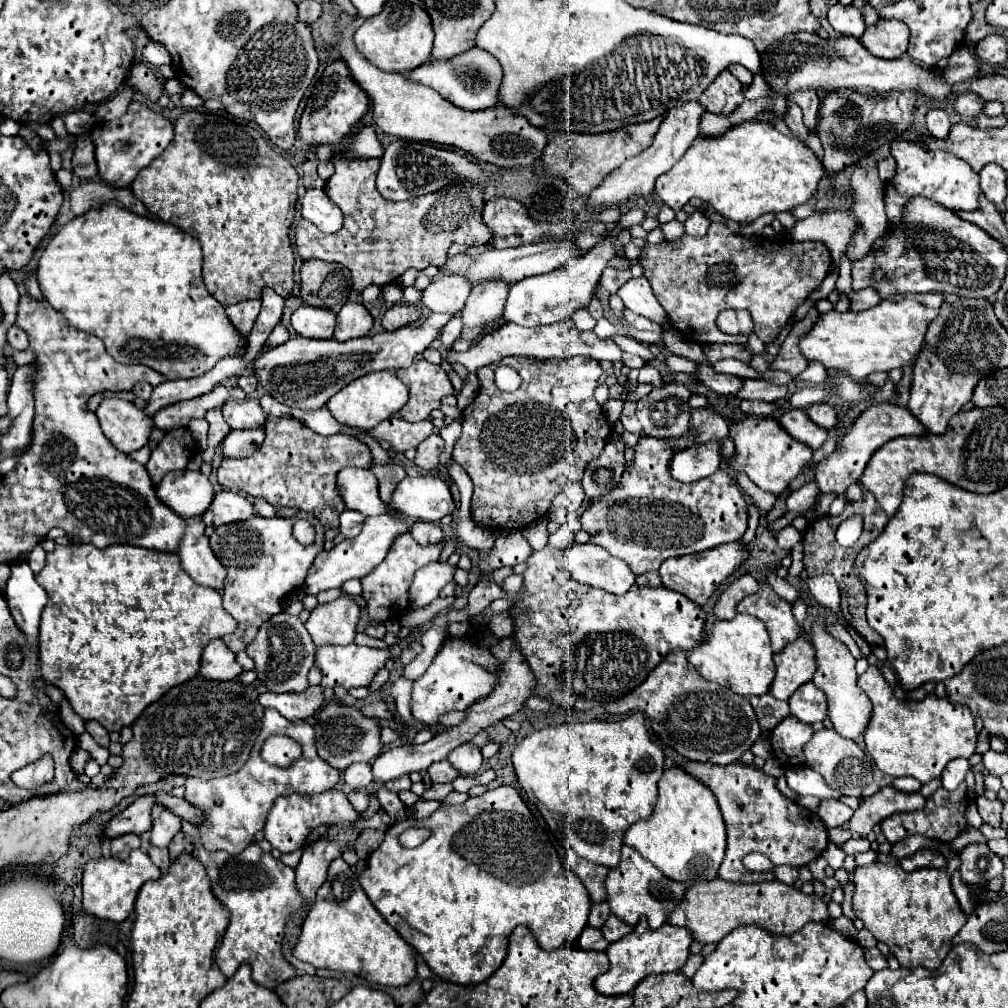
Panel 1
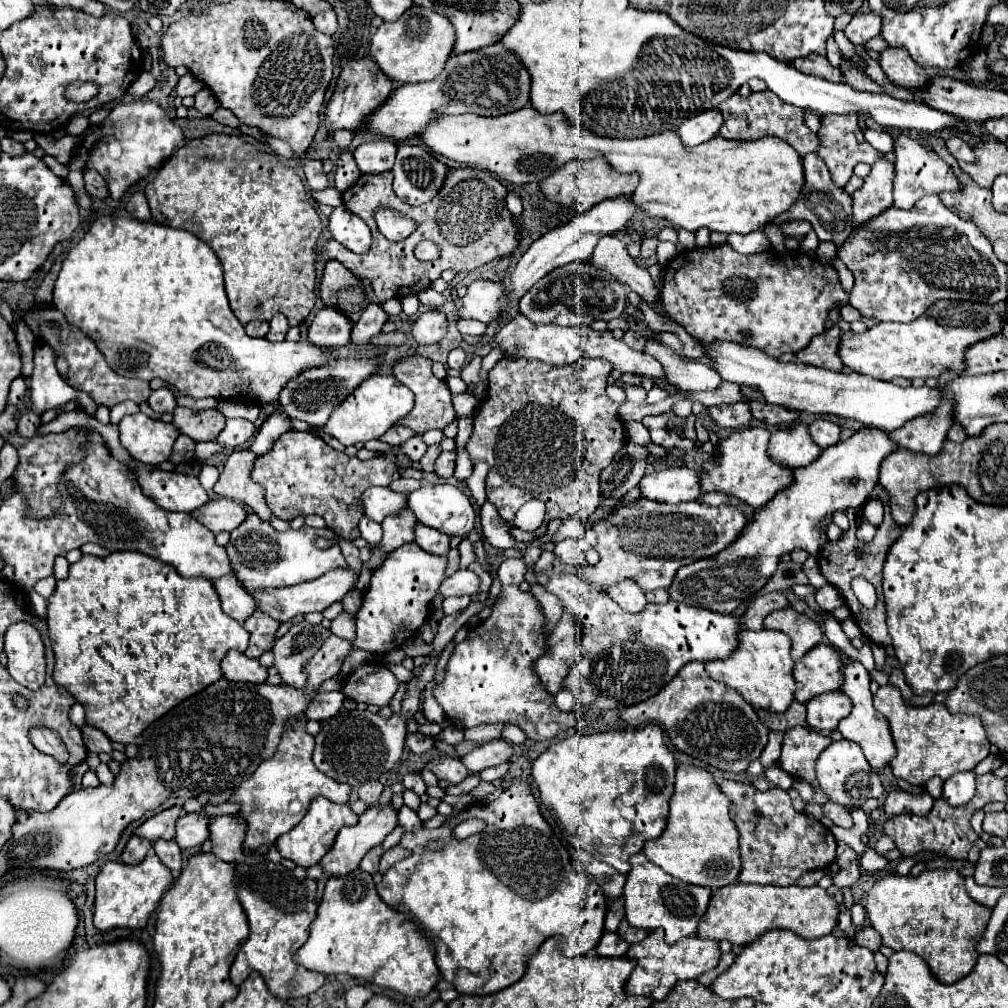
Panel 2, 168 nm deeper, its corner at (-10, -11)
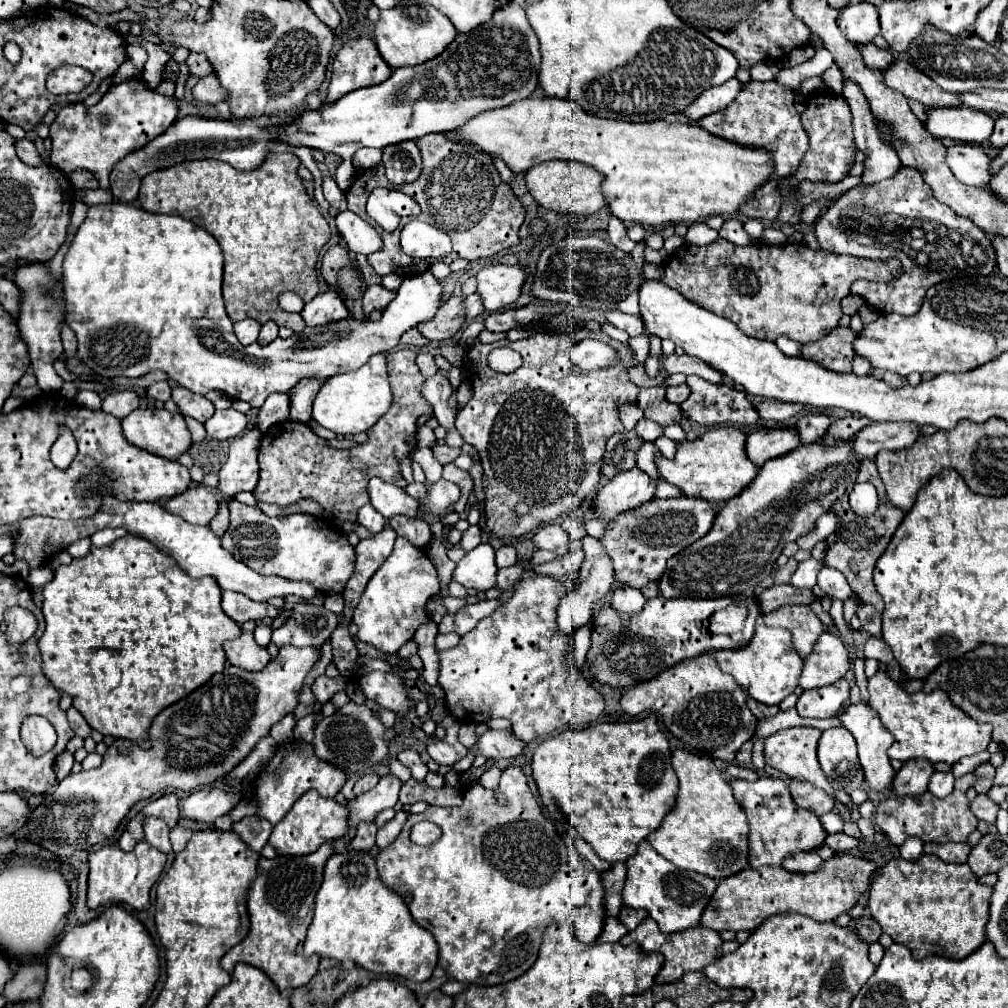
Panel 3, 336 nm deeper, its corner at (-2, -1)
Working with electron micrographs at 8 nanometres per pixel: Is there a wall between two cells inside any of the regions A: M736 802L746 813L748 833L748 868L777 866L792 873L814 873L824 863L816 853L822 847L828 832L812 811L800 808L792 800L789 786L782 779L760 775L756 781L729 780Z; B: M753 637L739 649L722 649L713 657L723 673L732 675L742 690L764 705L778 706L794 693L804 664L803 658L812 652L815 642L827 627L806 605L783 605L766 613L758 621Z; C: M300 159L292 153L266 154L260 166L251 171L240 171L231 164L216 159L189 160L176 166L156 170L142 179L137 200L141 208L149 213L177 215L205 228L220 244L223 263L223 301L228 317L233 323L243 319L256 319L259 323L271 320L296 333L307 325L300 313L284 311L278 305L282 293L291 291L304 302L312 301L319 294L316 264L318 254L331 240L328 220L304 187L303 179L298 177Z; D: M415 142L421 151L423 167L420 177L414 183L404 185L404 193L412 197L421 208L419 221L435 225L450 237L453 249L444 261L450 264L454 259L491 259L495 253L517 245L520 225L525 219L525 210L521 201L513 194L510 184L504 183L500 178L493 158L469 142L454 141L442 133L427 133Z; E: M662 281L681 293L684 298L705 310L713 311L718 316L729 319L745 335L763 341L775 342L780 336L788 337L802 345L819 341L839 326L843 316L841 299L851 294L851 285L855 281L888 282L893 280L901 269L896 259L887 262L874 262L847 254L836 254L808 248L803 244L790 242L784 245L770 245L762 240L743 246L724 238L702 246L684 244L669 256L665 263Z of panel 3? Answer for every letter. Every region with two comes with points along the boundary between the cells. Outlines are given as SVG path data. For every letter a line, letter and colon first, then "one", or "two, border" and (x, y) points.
A: two, border (815, 850), (803, 851), (788, 856), (781, 866)
B: two, border (760, 620), (770, 626), (780, 626), (786, 629), (790, 633), (791, 645), (802, 658)
C: one
D: one
E: one

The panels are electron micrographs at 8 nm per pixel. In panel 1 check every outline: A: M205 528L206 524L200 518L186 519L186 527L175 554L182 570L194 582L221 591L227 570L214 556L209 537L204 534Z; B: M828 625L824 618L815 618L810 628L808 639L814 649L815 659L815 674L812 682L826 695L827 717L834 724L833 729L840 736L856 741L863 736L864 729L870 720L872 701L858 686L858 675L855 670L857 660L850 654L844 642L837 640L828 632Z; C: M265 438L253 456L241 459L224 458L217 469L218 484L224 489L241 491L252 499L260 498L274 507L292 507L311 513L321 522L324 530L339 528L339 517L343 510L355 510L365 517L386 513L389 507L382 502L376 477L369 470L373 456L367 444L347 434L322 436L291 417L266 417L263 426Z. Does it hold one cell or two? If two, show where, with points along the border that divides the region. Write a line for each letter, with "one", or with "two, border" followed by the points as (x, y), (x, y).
A: one
B: one
C: two, border (368, 468), (348, 466), (344, 467), (336, 475), (335, 488), (346, 508)

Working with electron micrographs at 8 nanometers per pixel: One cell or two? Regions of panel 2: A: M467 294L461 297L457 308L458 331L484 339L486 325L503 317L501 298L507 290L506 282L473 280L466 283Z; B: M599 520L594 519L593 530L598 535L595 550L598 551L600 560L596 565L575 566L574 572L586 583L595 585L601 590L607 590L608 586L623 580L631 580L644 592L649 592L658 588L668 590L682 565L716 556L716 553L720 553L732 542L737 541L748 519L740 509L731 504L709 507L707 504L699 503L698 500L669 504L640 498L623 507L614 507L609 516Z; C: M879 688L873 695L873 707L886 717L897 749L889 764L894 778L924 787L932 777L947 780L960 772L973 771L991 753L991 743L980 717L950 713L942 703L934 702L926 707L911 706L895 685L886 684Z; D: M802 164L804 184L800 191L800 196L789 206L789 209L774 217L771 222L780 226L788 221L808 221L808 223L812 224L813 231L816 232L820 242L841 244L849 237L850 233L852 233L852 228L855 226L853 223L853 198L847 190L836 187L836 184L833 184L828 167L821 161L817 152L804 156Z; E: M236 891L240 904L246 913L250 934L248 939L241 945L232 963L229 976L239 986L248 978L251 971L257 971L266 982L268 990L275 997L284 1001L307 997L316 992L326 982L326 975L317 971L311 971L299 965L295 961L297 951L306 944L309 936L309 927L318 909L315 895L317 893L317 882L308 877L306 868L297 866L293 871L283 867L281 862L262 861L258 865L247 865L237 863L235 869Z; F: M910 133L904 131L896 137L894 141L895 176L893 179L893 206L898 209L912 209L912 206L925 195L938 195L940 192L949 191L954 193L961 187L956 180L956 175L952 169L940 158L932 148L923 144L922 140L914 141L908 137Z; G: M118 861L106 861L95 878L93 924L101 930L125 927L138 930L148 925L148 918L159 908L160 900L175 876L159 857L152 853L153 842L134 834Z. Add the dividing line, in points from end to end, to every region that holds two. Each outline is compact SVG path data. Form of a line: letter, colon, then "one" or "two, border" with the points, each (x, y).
A: two, border (458, 318), (476, 318), (486, 324)
B: one
C: one
D: one
E: one
F: one
G: two, border (151, 853), (136, 864), (120, 861)

